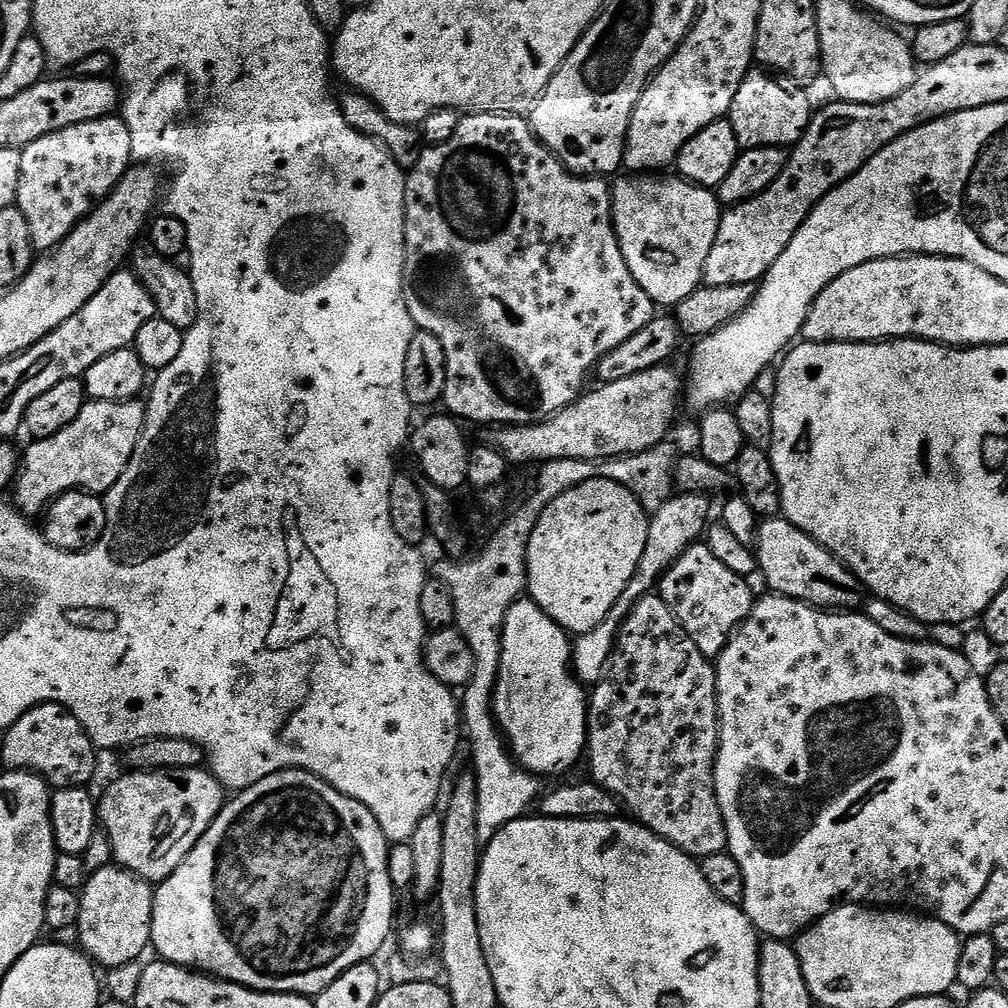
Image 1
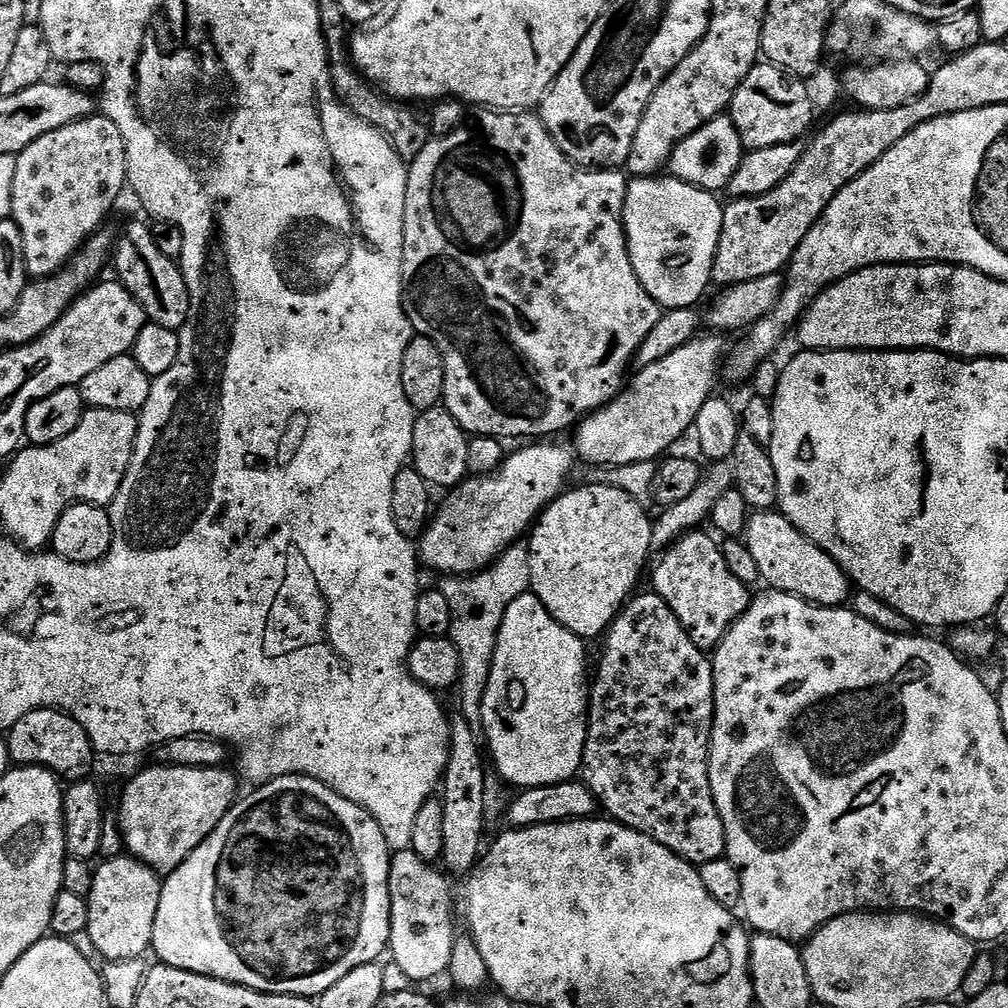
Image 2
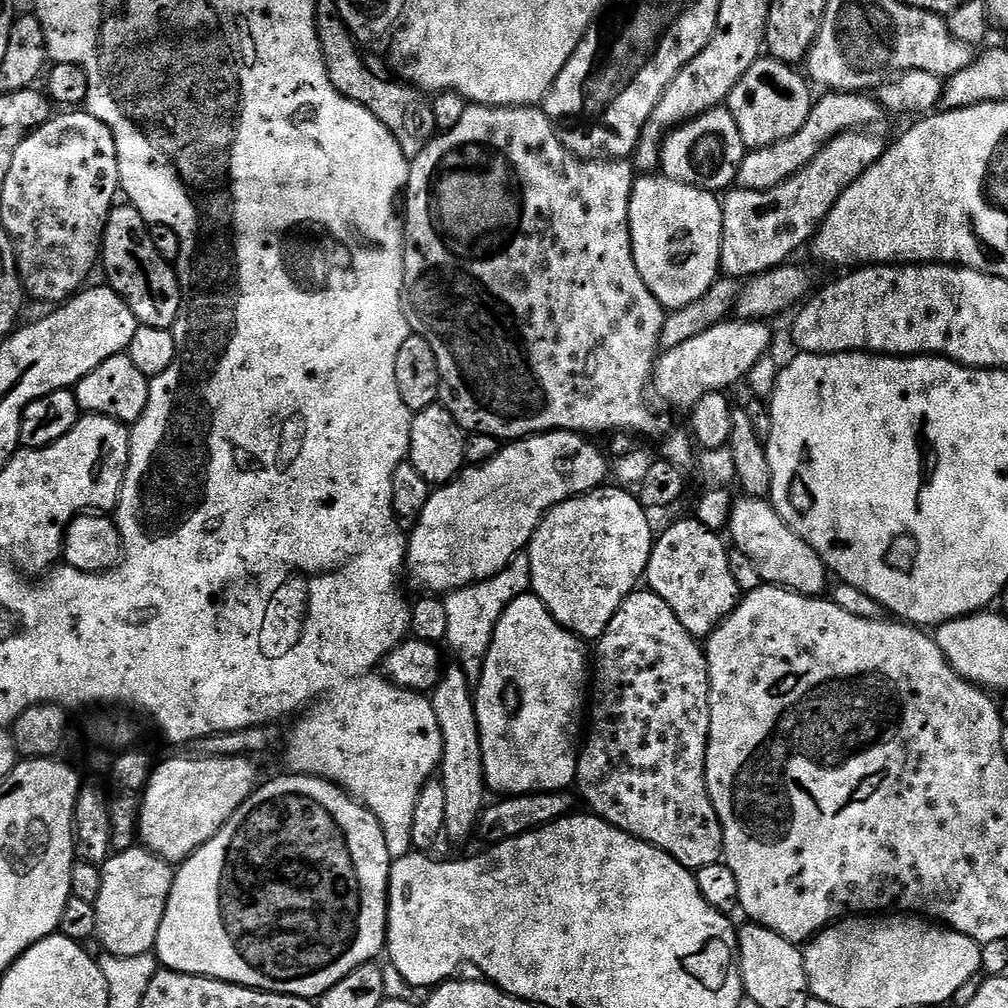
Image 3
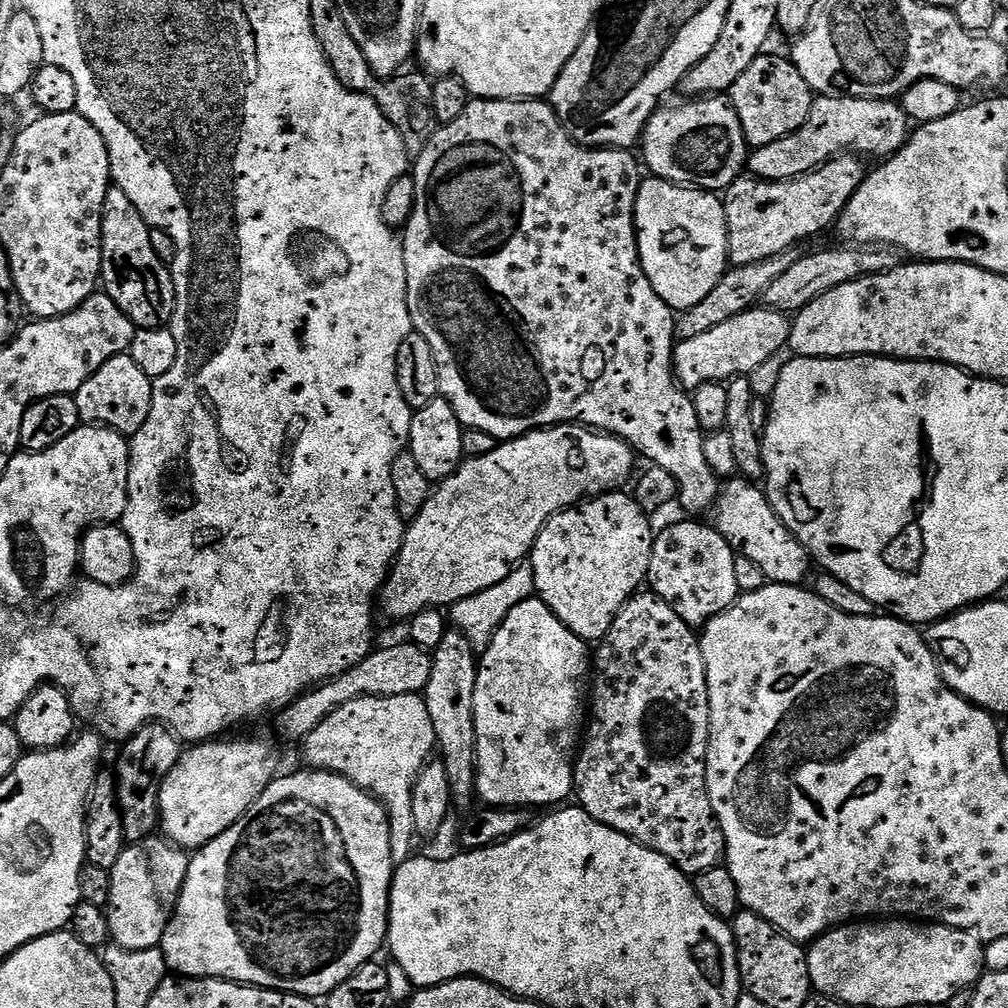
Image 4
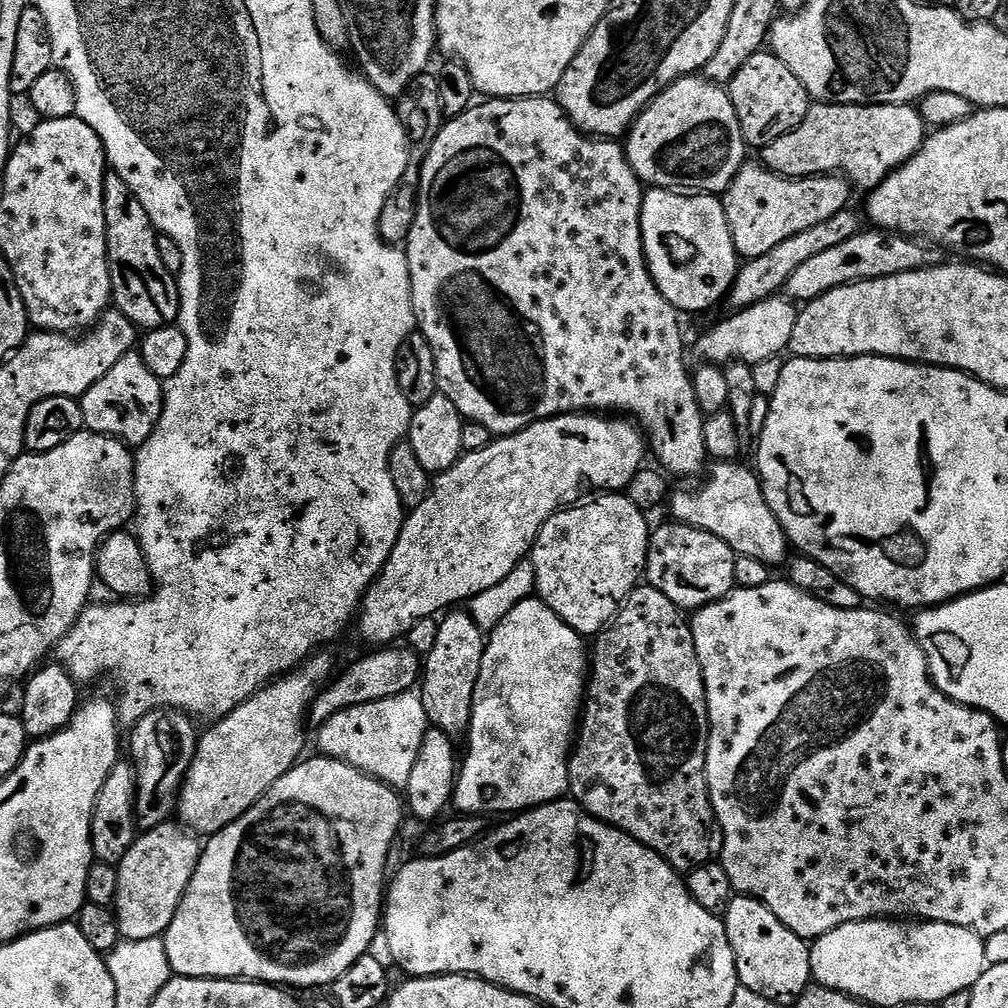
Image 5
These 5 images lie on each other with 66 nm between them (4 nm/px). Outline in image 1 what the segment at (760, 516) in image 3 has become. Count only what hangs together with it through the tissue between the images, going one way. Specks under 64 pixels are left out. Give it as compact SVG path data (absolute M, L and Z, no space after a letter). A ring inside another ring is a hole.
M768 518L763 521L759 525L756 539L754 541L754 551L756 554L756 563L758 565L758 572L759 575L764 575L764 580L766 583L769 584L771 591L773 593L782 595L782 596L789 596L791 600L798 600L802 604L810 604L813 608L819 608L821 610L856 610L861 607L865 603L866 600L866 589L863 584L861 584L858 577L852 573L851 570L848 569L847 564L840 563L839 560L836 559L835 556L832 555L831 552L827 552L824 547L821 546L819 542L817 542L814 538L810 538L807 536L805 532L802 530L798 530L794 525L792 525L789 520L783 518Z

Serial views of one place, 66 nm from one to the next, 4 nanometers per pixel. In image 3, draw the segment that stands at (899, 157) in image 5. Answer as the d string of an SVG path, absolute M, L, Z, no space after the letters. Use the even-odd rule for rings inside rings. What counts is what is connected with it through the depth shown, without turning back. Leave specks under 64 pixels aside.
M829 91L821 100L819 97L813 103L810 118L806 118L806 126L802 126L798 134L790 134L790 138L774 142L770 146L745 151L738 166L735 187L745 188L751 192L765 192L774 186L785 184L799 174L835 136L841 136L844 132L871 129L873 127L871 124L878 123L880 119L885 119L885 116L879 99L871 95Z

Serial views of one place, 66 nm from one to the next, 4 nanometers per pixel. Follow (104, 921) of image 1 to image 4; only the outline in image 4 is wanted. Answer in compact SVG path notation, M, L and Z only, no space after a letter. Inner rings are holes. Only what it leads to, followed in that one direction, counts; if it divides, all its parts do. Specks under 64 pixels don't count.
M153 834L137 844L128 844L124 853L114 862L110 880L110 898L108 899L108 921L110 922L110 940L119 948L126 950L150 950L159 948L164 943L164 931L172 921L172 912L180 897L182 886L188 873L189 853L179 848L171 840L160 834Z

